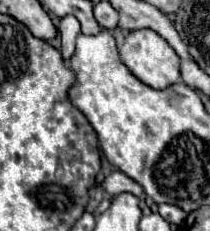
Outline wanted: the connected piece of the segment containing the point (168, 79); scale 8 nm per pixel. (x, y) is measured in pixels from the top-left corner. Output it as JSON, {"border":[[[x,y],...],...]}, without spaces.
{"border":[[[151,29],[131,31],[119,49],[119,57],[141,83],[153,89],[165,89],[181,79],[179,55]]]}

